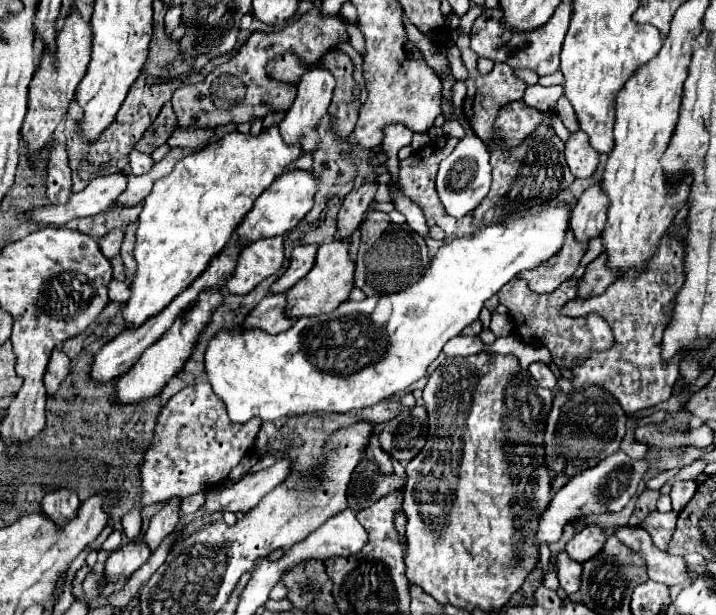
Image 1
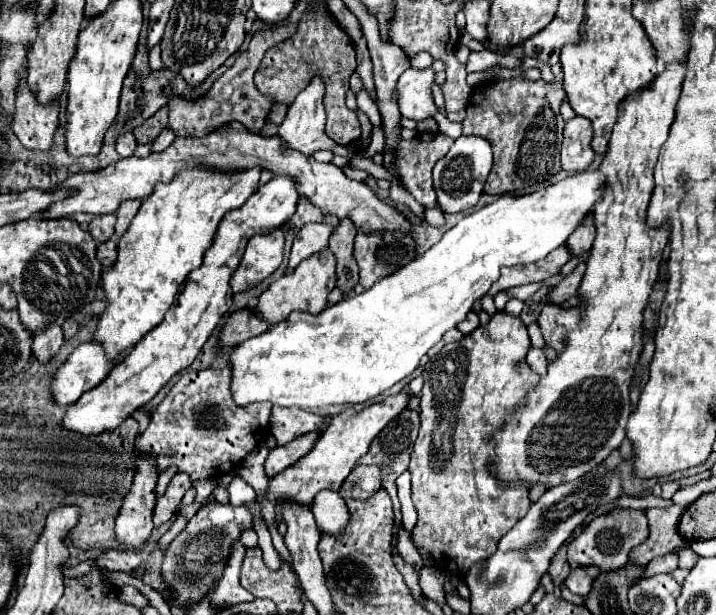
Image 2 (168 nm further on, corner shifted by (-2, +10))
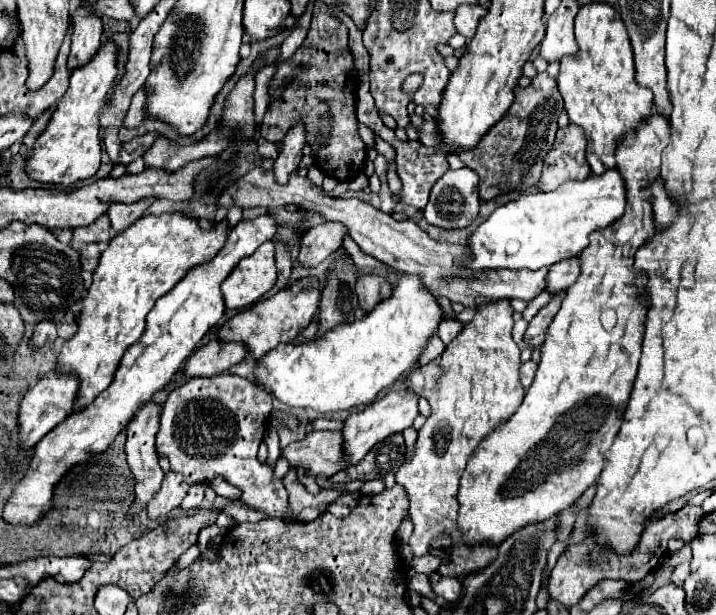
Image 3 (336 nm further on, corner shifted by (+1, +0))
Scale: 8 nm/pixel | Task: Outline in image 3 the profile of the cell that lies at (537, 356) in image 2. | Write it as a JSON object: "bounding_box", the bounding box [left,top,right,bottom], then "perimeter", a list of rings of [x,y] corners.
{"bounding_box":[520,359,536,389],"perimeter":[[[532,359],[526,361],[526,363],[522,363],[522,367],[520,367],[520,381],[522,381],[524,389],[528,389],[532,385],[534,375],[536,375],[536,363]]]}

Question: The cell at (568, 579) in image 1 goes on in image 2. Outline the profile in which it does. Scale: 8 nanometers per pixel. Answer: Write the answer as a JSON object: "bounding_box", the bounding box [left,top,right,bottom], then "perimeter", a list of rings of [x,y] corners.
{"bounding_box":[565,567,597,595],"perimeter":[[[577,567],[571,569],[569,577],[565,579],[565,585],[571,589],[571,593],[587,595],[591,591],[591,583],[597,575],[597,567]]]}

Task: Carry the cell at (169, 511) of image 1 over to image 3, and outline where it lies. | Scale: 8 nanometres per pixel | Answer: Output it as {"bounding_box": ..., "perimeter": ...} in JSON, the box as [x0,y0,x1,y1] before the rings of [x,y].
{"bounding_box":[146,471,188,519],"perimeter":[[[168,471],[162,479],[162,487],[156,491],[154,499],[146,505],[148,517],[156,519],[156,517],[168,515],[170,511],[174,511],[182,503],[186,493],[188,493],[188,485],[184,483],[182,475]]]}

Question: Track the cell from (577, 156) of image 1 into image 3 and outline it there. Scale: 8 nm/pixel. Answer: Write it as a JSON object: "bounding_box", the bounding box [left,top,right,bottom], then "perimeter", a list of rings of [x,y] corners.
{"bounding_box":[538,125,592,191],"perimeter":[[[568,125],[558,129],[556,141],[544,159],[542,179],[538,181],[538,191],[554,191],[564,181],[586,179],[592,171],[586,161],[586,139],[578,125]]]}

